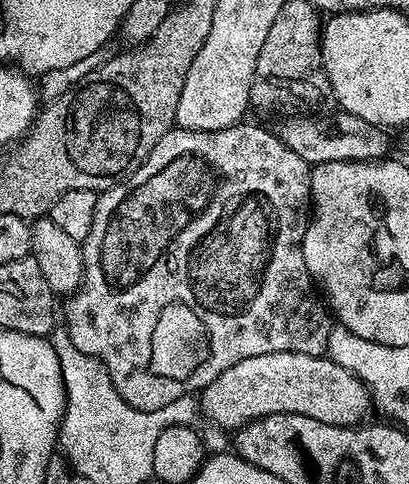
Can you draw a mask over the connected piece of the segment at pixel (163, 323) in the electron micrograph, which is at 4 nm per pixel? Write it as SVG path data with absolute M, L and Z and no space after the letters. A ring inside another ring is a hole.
M241 123L220 131L190 131L171 128L150 151L150 155L122 183L103 190L96 198L94 223L90 235L82 243L84 251L84 280L79 289L62 305L62 325L68 330L75 347L86 355L94 356L105 365L114 388L130 407L142 411L158 411L180 397L204 390L226 367L254 355L270 355L290 351L315 357L327 354L328 336L333 327L330 313L323 304L316 302L317 290L308 274L302 251L304 236L310 220L312 200L312 169L275 132L260 125Z

